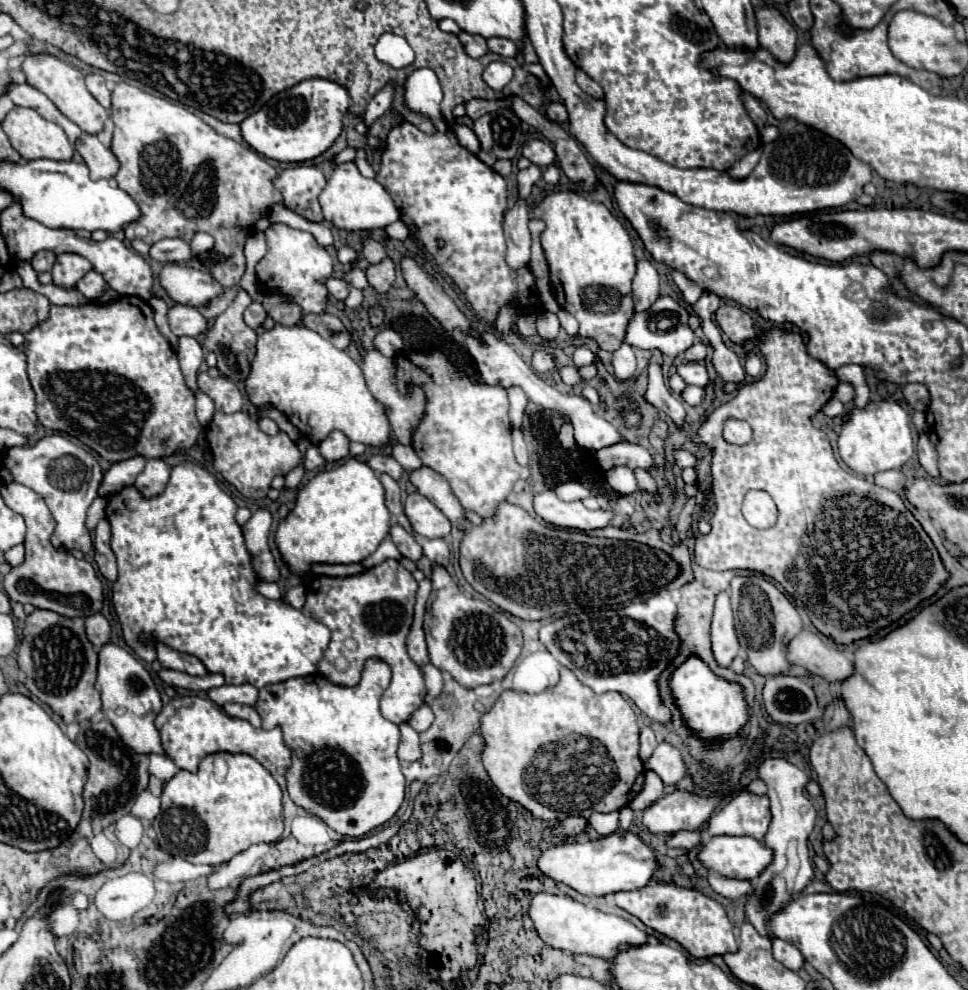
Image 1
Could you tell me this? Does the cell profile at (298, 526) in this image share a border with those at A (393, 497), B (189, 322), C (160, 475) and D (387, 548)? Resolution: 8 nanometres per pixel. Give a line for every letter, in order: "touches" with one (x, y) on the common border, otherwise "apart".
A: touches (384, 498)
B: apart
C: apart
D: touches (374, 551)

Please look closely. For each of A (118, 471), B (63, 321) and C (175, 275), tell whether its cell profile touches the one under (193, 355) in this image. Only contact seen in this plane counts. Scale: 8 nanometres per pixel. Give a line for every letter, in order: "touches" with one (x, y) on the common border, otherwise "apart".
A: apart
B: touches (182, 374)
C: apart

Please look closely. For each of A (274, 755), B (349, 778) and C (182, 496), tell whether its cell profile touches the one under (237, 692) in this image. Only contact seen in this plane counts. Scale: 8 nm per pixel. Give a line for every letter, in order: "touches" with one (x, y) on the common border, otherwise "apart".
A: touches (213, 701)
B: touches (257, 697)
C: touches (243, 683)

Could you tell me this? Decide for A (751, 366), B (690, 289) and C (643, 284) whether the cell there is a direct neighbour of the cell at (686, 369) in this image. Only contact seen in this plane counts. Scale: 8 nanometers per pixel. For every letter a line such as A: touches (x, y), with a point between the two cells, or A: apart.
A: apart
B: apart
C: apart

